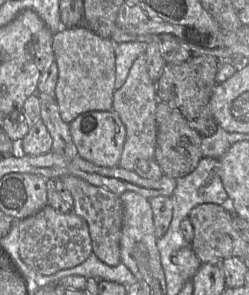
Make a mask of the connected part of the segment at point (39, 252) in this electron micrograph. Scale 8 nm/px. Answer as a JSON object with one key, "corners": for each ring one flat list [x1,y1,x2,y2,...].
{"corners":[[47,205,34,215,19,220,18,228,21,260,45,276,81,265,93,252,88,224,74,212,62,214]]}

